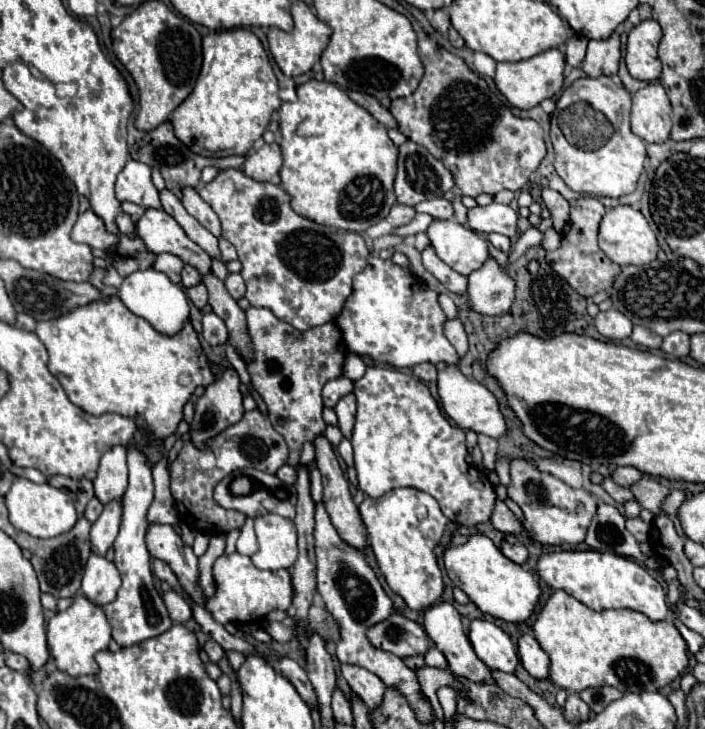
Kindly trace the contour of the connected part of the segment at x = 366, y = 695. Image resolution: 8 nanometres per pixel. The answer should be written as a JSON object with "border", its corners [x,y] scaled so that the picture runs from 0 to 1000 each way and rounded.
{"border":[[[485,914],[485,927],[491,930],[494,941],[511,955],[511,960],[525,971],[536,971],[542,968],[542,960],[545,960],[545,949],[548,949],[548,941],[545,936],[522,922],[519,916],[511,916],[511,914]]]}

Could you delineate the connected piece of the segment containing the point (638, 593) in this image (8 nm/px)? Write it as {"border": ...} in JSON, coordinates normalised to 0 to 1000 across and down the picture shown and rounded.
{"border":[[[848,754],[777,757],[763,765],[760,785],[766,796],[774,798],[780,807],[800,809],[840,837],[894,834],[913,840],[922,850],[945,850],[950,845],[939,801],[913,776],[877,760]]]}

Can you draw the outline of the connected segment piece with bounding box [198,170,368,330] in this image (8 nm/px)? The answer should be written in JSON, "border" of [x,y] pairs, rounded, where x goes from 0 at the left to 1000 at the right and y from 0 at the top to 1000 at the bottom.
{"border":[[[312,233],[312,239],[298,252],[289,252],[281,266],[309,294],[315,305],[315,324],[338,343],[338,357],[343,359],[340,376],[349,387],[349,412],[357,420],[386,425],[397,439],[409,442],[420,453],[437,453],[479,436],[491,409],[499,403],[499,381],[516,370],[522,357],[522,340],[511,321],[479,321],[474,313],[454,310],[420,294],[411,283],[411,269],[400,255],[363,250],[346,241],[343,233]]]}

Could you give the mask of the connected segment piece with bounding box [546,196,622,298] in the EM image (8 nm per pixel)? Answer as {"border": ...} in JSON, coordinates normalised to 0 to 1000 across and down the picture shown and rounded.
{"border":[[[823,269],[817,274],[809,274],[809,316],[797,324],[797,337],[791,343],[774,346],[774,359],[780,362],[780,368],[828,409],[837,409],[845,401],[862,398],[865,387],[871,387],[871,381],[882,370],[879,365],[865,359],[848,337],[845,321],[848,321],[848,307],[854,296],[857,296],[857,280],[848,272]]]}

